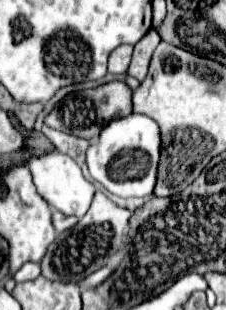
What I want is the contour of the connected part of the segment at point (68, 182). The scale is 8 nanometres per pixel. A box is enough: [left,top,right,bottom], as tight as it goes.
[27,153,95,217]

